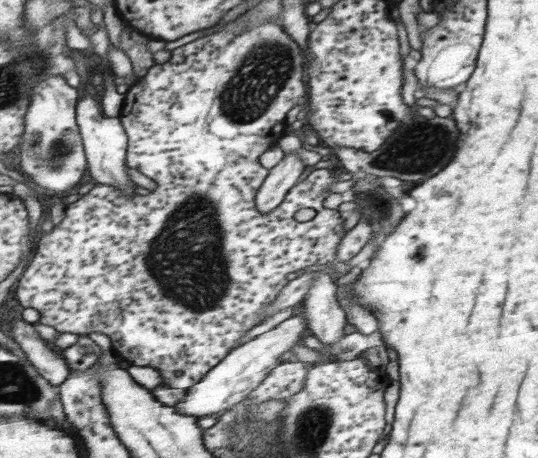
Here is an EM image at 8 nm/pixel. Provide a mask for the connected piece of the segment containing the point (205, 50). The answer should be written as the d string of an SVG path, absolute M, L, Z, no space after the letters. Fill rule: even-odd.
M234 19L225 23L219 32L201 36L189 43L183 44L171 51L168 61L155 64L149 72L127 90L125 104L123 105L120 119L124 123L128 132L128 166L136 169L154 181L157 188L149 194L141 194L137 197L125 196L121 190L101 185L93 187L89 192L79 197L76 202L69 204L65 208L65 219L53 227L50 232L46 232L38 240L36 252L25 269L23 278L18 282L16 298L24 308L33 307L40 314L38 323L56 328L59 333L73 333L87 335L91 332L105 333L112 338L113 348L117 357L137 366L157 367L165 380L165 386L174 389L187 388L193 386L200 378L212 369L223 357L235 348L235 344L247 330L259 324L265 319L265 309L273 304L281 290L287 283L287 274L297 272L307 266L320 265L328 267L335 258L335 249L343 232L343 222L335 210L327 210L321 206L323 198L327 192L323 190L327 184L335 183L338 180L336 174L331 174L329 170L321 168L313 170L301 183L289 189L283 196L282 202L277 209L271 213L261 215L256 208L253 208L253 196L259 192L260 186L264 183L267 170L261 168L257 158L277 142L277 138L283 135L283 120L285 114L295 106L307 103L305 98L305 82L303 82L303 58L298 44L283 32L275 21L265 21L259 25L245 25L241 19ZM302 208L310 208L317 214L316 217L307 222L296 222L293 214ZM201 296L251 296L251 298L201 298Z

